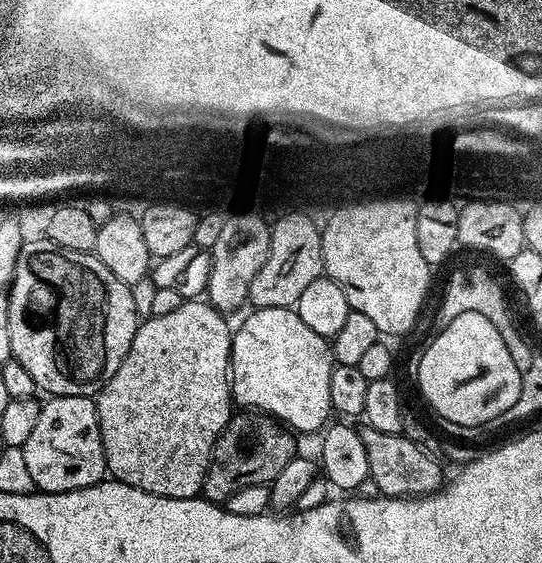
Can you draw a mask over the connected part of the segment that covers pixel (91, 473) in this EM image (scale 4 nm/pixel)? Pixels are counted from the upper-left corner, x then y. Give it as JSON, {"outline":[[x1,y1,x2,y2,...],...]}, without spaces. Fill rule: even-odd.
{"outline":[[54,396,41,406,39,422,27,438,24,452,28,473,43,492,70,492,106,479,105,451,96,403,88,396]]}

